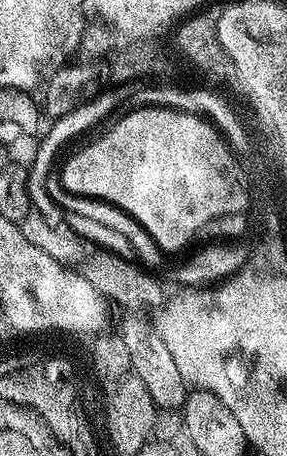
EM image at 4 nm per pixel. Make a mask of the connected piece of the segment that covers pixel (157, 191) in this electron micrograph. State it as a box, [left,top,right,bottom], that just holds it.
[60,105,240,252]

